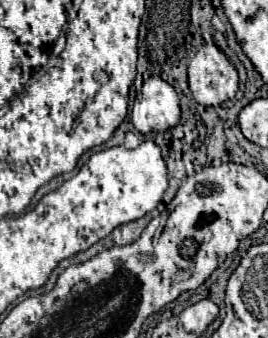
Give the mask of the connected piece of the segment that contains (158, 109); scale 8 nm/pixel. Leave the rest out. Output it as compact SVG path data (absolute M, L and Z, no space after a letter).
M160 76L144 80L142 96L134 100L130 120L142 134L166 132L180 120L180 104L174 88Z

